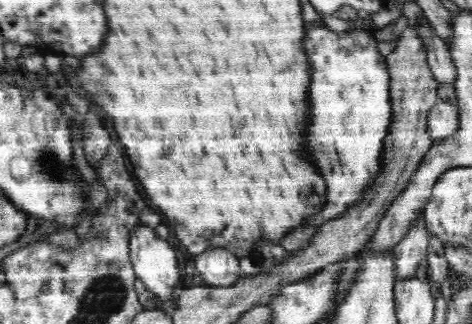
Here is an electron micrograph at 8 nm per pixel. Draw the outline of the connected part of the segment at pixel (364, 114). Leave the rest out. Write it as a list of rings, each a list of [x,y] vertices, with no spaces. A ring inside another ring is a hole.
[[[316,20],[312,29],[308,27],[308,57],[312,57],[316,67],[316,79],[312,79],[316,115],[312,115],[308,143],[312,143],[312,155],[316,155],[320,171],[324,171],[324,179],[328,179],[328,203],[308,223],[317,227],[344,213],[380,173],[392,104],[386,58],[380,55],[378,43],[370,33],[336,33]]]

